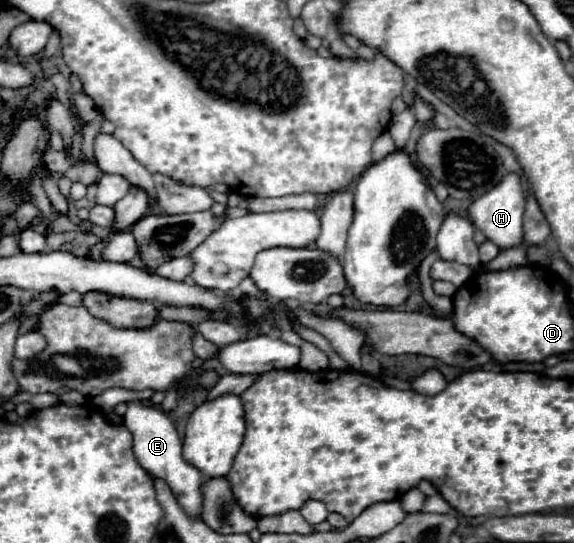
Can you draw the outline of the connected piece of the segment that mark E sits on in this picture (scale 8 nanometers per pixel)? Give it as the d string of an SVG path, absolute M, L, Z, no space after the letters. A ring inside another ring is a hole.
M126 402L128 412L124 416L124 426L132 432L134 436L134 454L136 460L140 462L140 466L154 474L156 478L166 480L166 484L170 486L172 494L176 496L176 500L180 500L182 510L192 518L198 520L202 514L202 484L204 484L204 476L190 466L188 462L184 462L182 458L182 440L172 424L172 420L166 416L166 412L156 410L152 406L142 406L140 402Z

